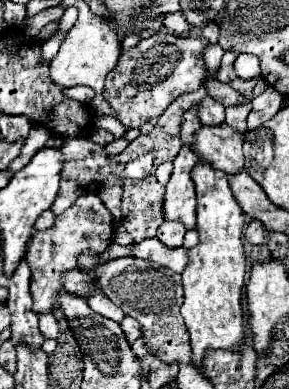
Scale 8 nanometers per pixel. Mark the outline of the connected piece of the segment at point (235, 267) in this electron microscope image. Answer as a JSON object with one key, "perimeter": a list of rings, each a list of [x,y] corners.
{"perimeter":[[[200,160],[192,170],[198,194],[198,246],[188,250],[188,266],[182,272],[184,304],[180,308],[190,334],[192,364],[202,370],[202,358],[208,350],[238,350],[244,346],[242,286],[246,274],[246,254],[242,246],[244,212],[232,196],[226,174]]]}

